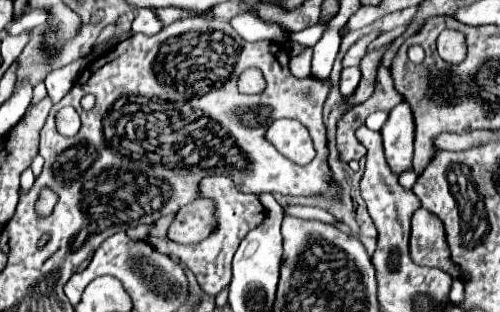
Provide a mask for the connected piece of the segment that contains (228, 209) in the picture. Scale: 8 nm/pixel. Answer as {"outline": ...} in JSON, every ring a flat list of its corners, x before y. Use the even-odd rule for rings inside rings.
{"outline":[[207,176,199,182,199,198,209,198,213,202,213,208,215,208,215,228,213,228,213,234,209,234,203,242,199,244,193,244,193,246,183,246,183,244,169,244,161,238,155,238,155,236,149,236,149,244,153,248,157,248,159,252,167,254,167,256,177,256,181,260,183,266,187,266,199,286,215,296,223,290,223,286,229,284,229,278,231,278,231,260,233,260,233,254,237,250,237,246,241,244,241,240,247,236,249,230,257,228,263,218,265,218,265,208,263,204,257,200,257,194,245,194,245,192,239,192,235,182,227,176]]}

